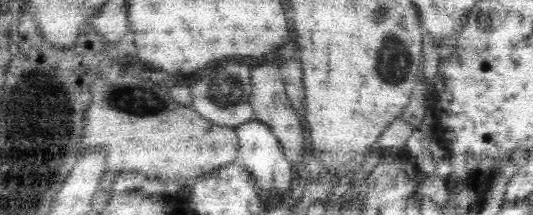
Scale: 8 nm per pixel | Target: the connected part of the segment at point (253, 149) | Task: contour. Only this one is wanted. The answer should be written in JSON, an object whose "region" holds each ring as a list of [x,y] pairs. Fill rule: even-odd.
{"region":[[[255,119],[235,127],[234,130],[244,158],[243,164],[251,173],[257,189],[261,193],[281,196],[289,192],[293,188],[296,166],[289,163],[283,146],[281,146],[280,140],[275,137],[273,130]]]}

